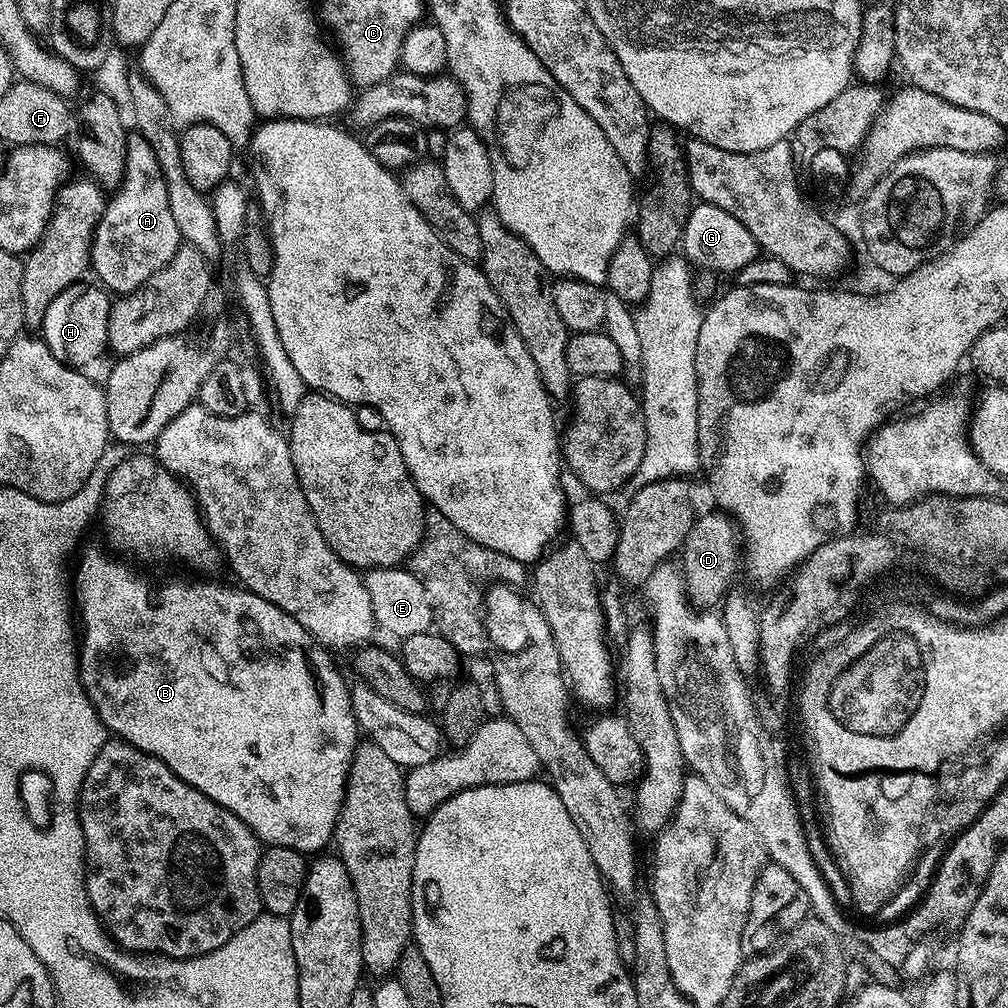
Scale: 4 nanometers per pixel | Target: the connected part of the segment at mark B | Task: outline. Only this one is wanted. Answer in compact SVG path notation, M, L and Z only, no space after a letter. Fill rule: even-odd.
M92 548L89 552L82 553L76 564L74 608L78 613L80 631L80 681L94 710L100 715L101 722L113 737L125 740L130 746L158 758L170 766L170 770L174 770L182 782L194 786L206 794L206 798L233 812L255 834L257 840L265 845L298 850L305 854L323 853L327 849L324 847L327 844L329 847L336 835L338 814L344 801L344 787L348 784L352 754L358 743L352 693L349 685L344 685L335 662L328 657L331 656L329 649L316 643L316 639L298 622L294 622L290 614L278 610L278 606L266 602L266 598L258 598L258 594L249 592L243 586L231 588L228 584L207 584L204 580L172 580L169 584L162 585L157 590L156 597L152 597L151 586L142 577L135 576L126 565L119 564L115 555L112 556Z

